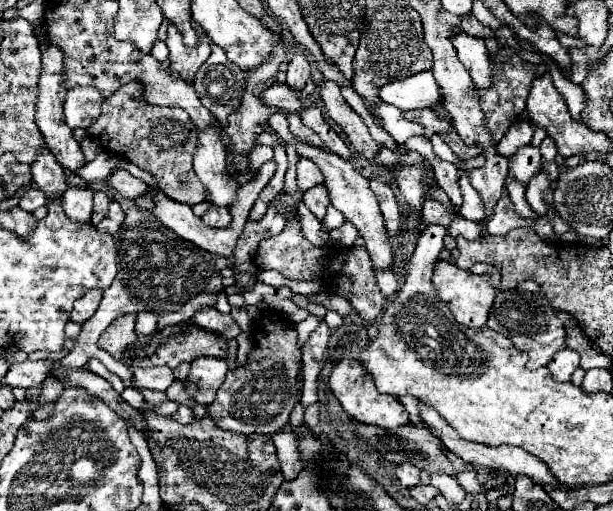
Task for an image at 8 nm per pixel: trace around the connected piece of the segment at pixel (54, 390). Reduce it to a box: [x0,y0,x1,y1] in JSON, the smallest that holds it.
[39,375,65,405]

